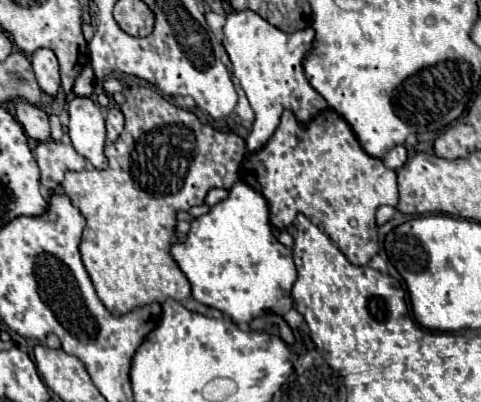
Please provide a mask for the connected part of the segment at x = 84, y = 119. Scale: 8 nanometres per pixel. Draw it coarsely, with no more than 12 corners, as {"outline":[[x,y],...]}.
{"outline":[[68,104],[68,134],[76,152],[106,168],[106,128],[98,104]]}

